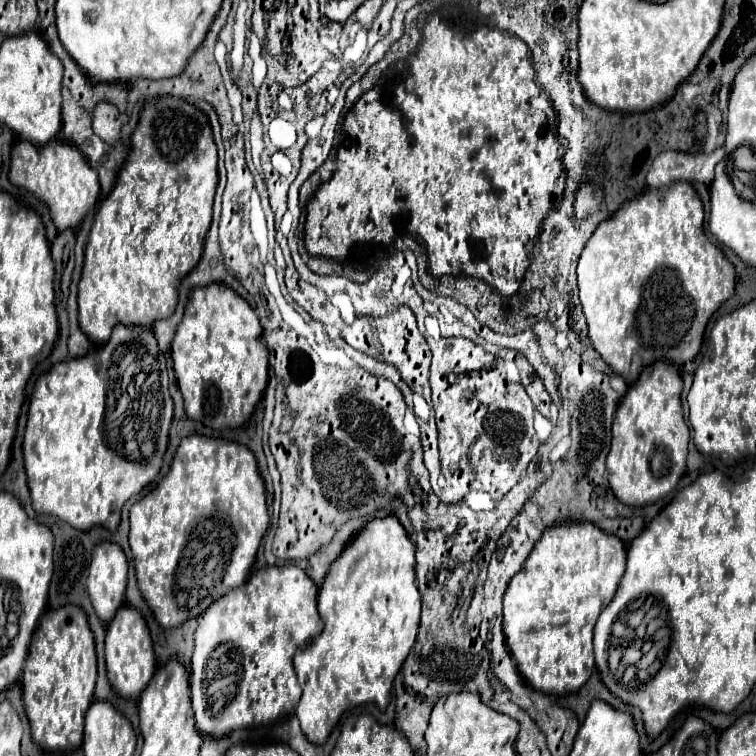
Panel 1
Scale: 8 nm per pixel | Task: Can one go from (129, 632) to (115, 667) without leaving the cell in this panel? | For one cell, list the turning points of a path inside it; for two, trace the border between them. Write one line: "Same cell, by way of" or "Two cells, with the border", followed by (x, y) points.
Same cell, by way of (117, 664)

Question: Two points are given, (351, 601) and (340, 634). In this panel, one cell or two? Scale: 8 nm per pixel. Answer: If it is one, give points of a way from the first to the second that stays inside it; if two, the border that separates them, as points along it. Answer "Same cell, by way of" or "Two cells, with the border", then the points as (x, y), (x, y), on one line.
Same cell, by way of (349, 618)

